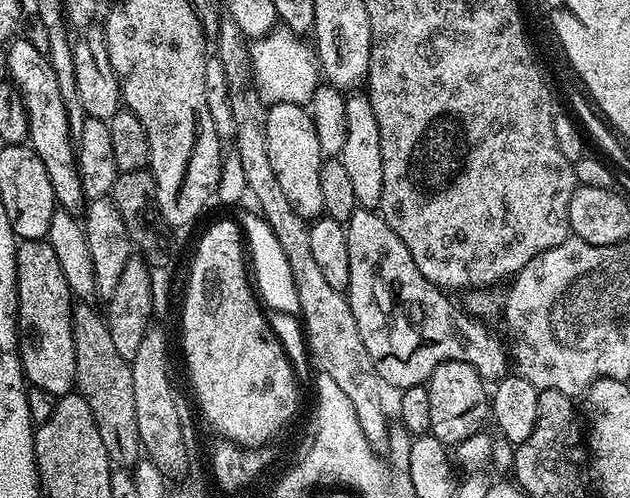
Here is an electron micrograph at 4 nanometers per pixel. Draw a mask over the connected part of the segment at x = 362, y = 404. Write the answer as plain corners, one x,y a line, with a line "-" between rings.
225,17
222,20
218,28
216,60
223,66
228,84
228,100
235,124
234,152
242,164
245,187
250,194
254,193
260,206
259,213
274,232
284,255
288,258
290,272
298,292
299,315
311,359
315,363
317,361
319,369
330,376
334,384
346,393
346,398
354,405
358,424
361,425
366,440
370,441
372,450
379,454
385,453
391,429
385,416
383,382
359,335
358,324
354,324
354,314
350,310
347,297
341,291
330,287
323,278
322,271
311,254
307,223
290,204
290,200
283,195
282,186
278,183
273,168
270,167
265,134
267,105
252,85
251,51
244,33
232,18

